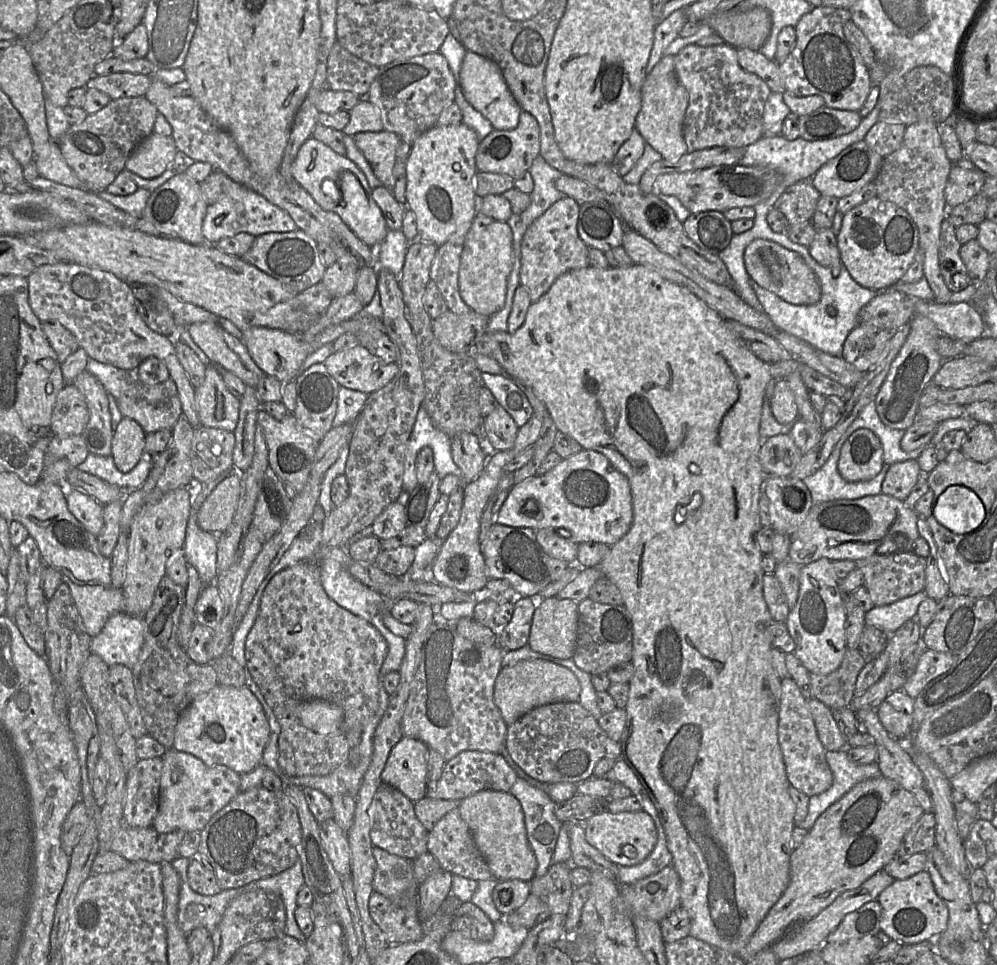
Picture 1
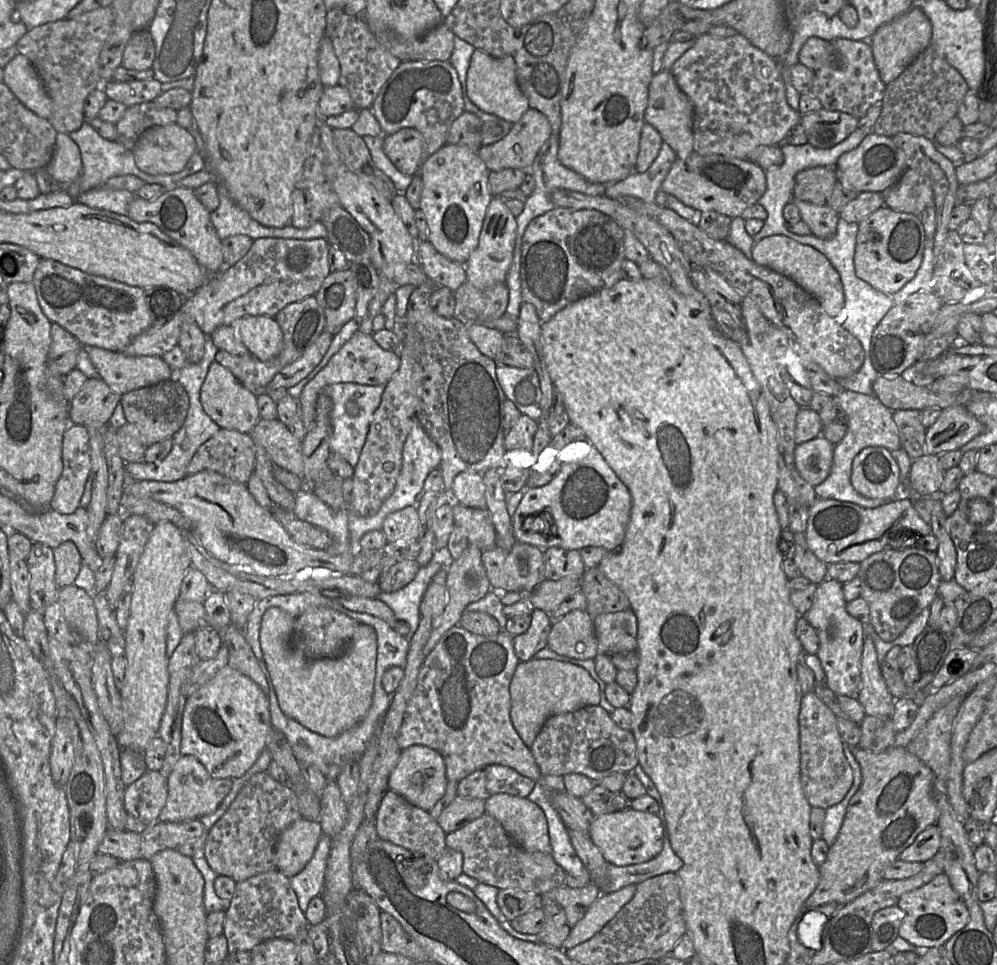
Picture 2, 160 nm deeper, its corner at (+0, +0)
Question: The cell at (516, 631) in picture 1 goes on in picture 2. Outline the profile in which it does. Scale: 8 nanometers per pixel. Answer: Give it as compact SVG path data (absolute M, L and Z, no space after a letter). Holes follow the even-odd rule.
M541 609L531 613L531 624L524 633L513 636L513 647L520 661L528 661L541 649L547 647L551 628L549 614Z

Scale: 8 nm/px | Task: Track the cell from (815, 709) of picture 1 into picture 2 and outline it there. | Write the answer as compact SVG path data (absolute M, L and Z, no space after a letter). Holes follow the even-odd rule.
M848 744L846 746L860 764L862 783L849 801L842 826L836 840L829 847L825 861L819 865L819 883L806 900L804 910L832 902L845 905L874 888L884 879L886 867L898 859L900 853L914 842L918 834L930 825L935 825L938 819L938 808L932 798L933 772L907 748L892 747L875 753L858 745L852 748Z

